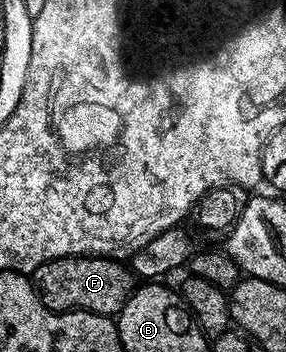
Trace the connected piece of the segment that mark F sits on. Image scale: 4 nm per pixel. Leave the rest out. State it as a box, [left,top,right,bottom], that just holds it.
[35,255,135,317]

